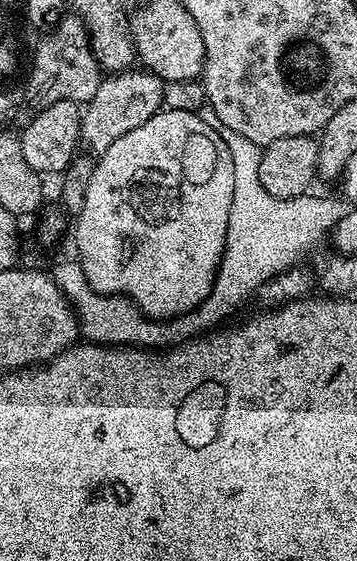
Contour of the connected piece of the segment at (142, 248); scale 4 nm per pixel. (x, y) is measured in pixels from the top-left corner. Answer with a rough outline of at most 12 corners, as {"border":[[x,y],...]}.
{"border":[[160,108],[94,162],[93,288],[156,319],[211,294],[233,159]]}

